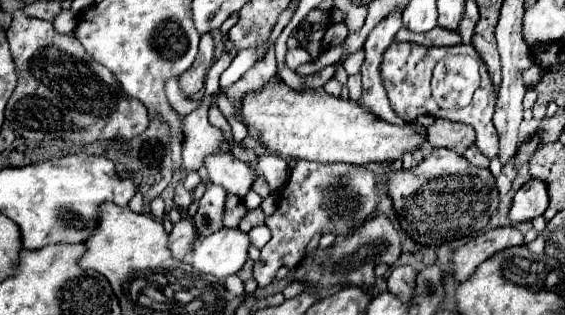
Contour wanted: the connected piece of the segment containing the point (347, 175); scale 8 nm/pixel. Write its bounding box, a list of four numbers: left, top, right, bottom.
[254,161,378,287]

